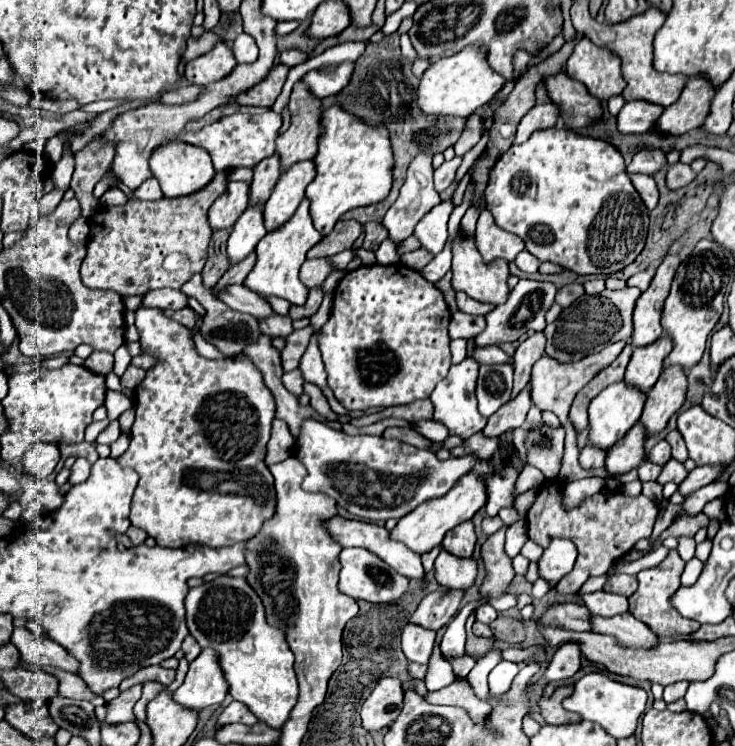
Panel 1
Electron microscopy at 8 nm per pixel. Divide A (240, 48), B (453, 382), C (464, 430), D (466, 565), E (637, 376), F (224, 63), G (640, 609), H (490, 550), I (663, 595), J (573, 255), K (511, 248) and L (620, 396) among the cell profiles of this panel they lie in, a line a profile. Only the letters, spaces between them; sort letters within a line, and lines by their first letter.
A
B C
D
E
F
G I
H
J
K
L

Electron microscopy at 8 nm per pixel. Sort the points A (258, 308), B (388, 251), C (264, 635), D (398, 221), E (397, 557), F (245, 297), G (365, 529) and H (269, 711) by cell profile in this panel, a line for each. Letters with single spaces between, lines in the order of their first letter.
A F
B
C H
D
E G

